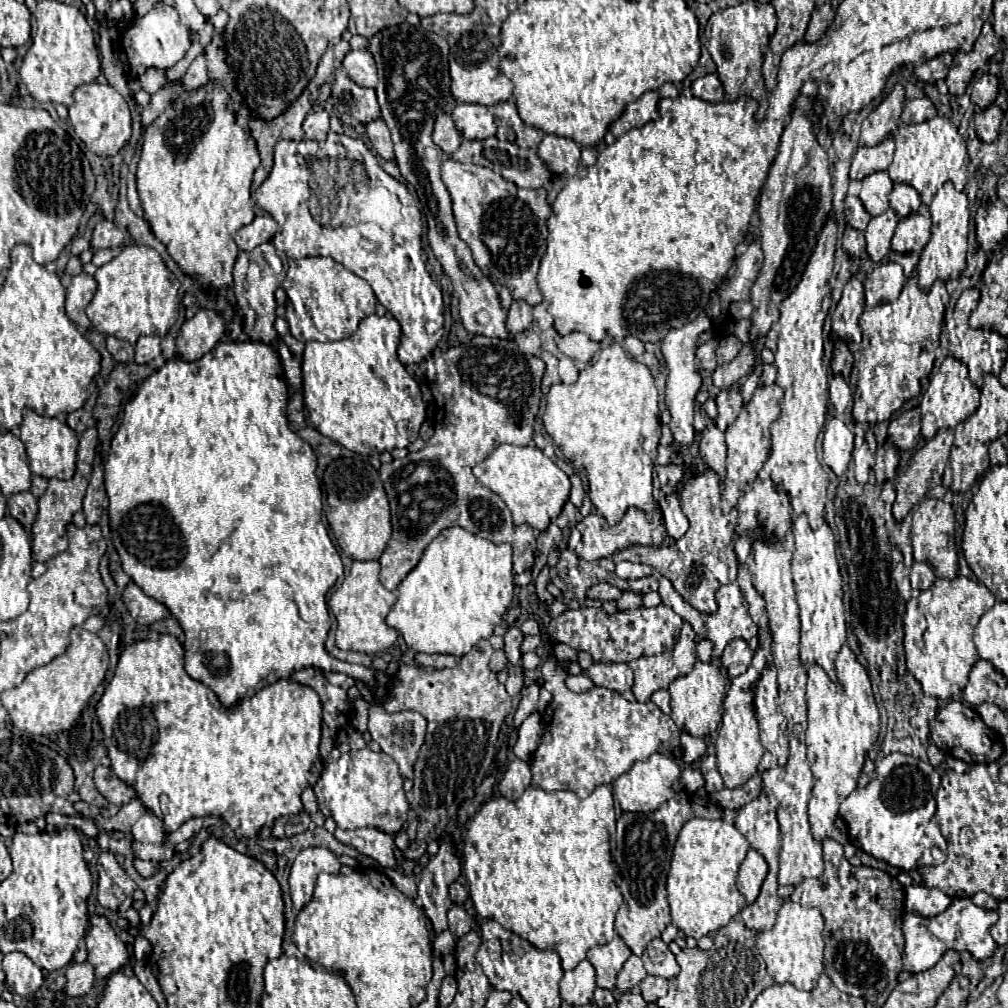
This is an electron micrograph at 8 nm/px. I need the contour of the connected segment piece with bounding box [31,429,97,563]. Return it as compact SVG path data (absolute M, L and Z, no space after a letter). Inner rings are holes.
M87 429L79 441L79 451L77 451L77 471L69 481L59 481L59 479L51 479L47 491L43 493L43 497L39 499L39 513L33 521L31 527L31 547L33 547L33 559L39 563L49 561L51 557L63 553L67 549L67 533L65 527L71 523L73 513L81 511L81 503L85 497L85 489L91 477L91 463L93 463L93 455L95 455L95 447L97 447L97 431L95 429Z

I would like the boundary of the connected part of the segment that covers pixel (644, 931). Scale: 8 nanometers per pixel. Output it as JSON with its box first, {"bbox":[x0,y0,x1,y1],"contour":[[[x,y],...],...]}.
{"bbox":[613,791,723,955],"contour":[[[681,791],[653,813],[623,813],[617,819],[617,855],[613,857],[617,863],[615,885],[623,893],[623,905],[615,917],[615,931],[635,955],[641,955],[645,951],[645,945],[653,937],[661,937],[663,929],[671,925],[665,889],[669,863],[681,827],[695,817],[719,819],[723,813],[717,805],[713,805],[713,801],[703,799],[695,793]]]}

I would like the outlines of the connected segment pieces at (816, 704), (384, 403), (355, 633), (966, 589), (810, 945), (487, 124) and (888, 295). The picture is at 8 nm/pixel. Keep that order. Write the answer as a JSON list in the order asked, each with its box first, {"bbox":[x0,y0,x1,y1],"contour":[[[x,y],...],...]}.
[{"bbox":[807,645,879,841],"contour":[[[843,645],[841,653],[837,655],[837,683],[833,683],[819,665],[811,665],[807,671],[807,759],[815,777],[813,797],[809,801],[809,825],[815,841],[839,841],[841,831],[835,827],[839,805],[855,791],[865,755],[877,741],[879,709],[873,697],[869,675],[859,665],[849,645]]]},{"bbox":[302,315,425,455],"contour":[[[369,315],[359,323],[359,329],[351,335],[345,337],[341,341],[307,341],[305,343],[305,353],[302,356],[302,382],[303,382],[303,401],[305,401],[305,409],[307,409],[307,419],[309,423],[325,437],[337,441],[339,445],[343,445],[349,451],[361,453],[361,455],[373,455],[373,453],[383,453],[383,451],[393,451],[395,448],[406,448],[409,443],[413,443],[419,437],[419,430],[423,421],[425,421],[425,403],[423,403],[422,394],[417,381],[410,375],[405,365],[397,359],[397,345],[399,345],[399,337],[401,337],[401,327],[399,323],[391,317],[391,315]]]},{"bbox":[329,561,397,657],"contour":[[[353,561],[341,587],[329,597],[329,609],[337,619],[337,647],[343,651],[363,651],[371,657],[385,651],[397,639],[397,631],[385,625],[385,617],[397,595],[379,581],[379,561]]]},{"bbox":[903,577,995,701],"contour":[[[967,577],[935,579],[933,587],[921,591],[917,599],[907,603],[903,617],[905,625],[905,655],[907,669],[921,683],[923,693],[943,701],[957,699],[967,685],[971,667],[979,661],[973,645],[973,631],[985,611],[995,605],[995,595],[979,581]]]},{"bbox":[757,901,823,991],"contour":[[[785,901],[777,913],[777,921],[773,929],[763,931],[757,935],[757,949],[767,965],[767,973],[773,977],[775,983],[791,983],[801,991],[811,991],[817,987],[817,979],[823,973],[823,917],[817,909],[805,909],[799,903]]]},{"bbox":[451,103,497,139],"contour":[[[459,103],[451,113],[455,127],[465,139],[487,139],[497,133],[493,113],[483,105]]]},{"bbox":[863,263,905,309],"contour":[[[883,263],[877,265],[875,271],[865,277],[863,285],[865,285],[865,309],[871,309],[875,305],[895,301],[905,285],[905,275],[901,265]]]}]

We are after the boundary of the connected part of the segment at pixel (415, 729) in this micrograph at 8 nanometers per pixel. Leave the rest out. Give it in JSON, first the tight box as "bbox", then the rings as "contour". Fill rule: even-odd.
{"bbox":[369,705,427,779],"contour":[[[371,705],[371,709],[369,709],[369,733],[371,733],[371,739],[377,741],[381,745],[381,749],[397,761],[401,777],[413,779],[413,765],[417,761],[417,753],[419,753],[419,749],[425,741],[425,733],[427,733],[425,717],[417,711],[387,713],[383,707]]]}

